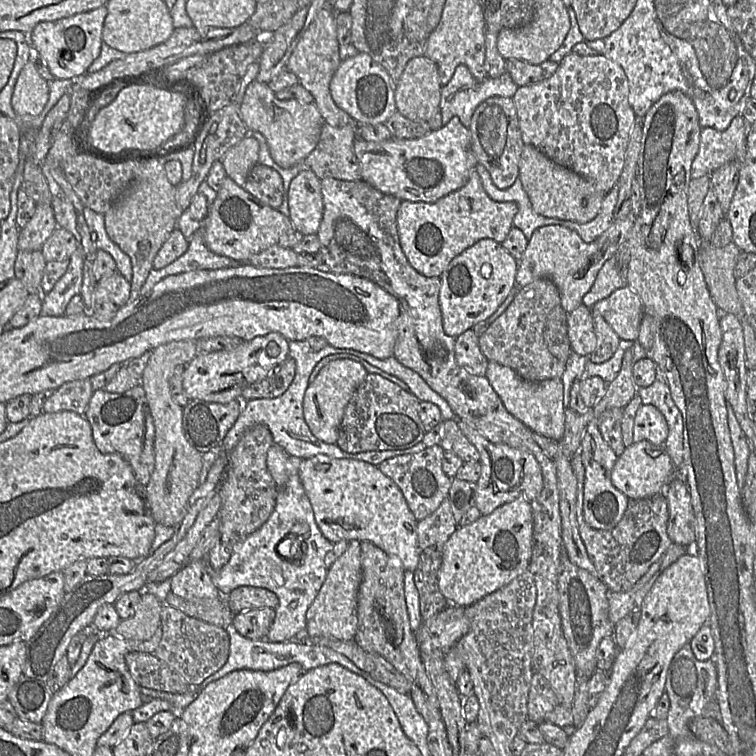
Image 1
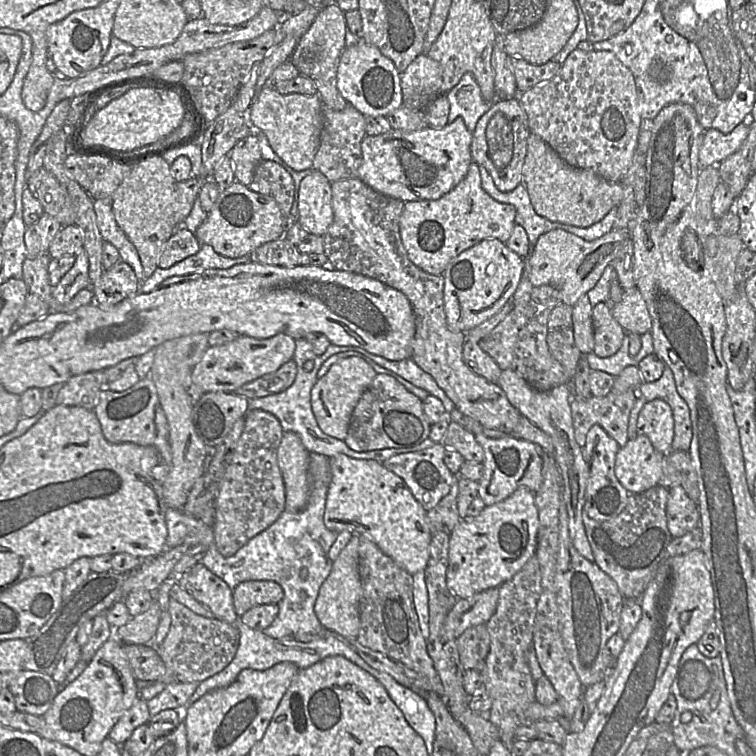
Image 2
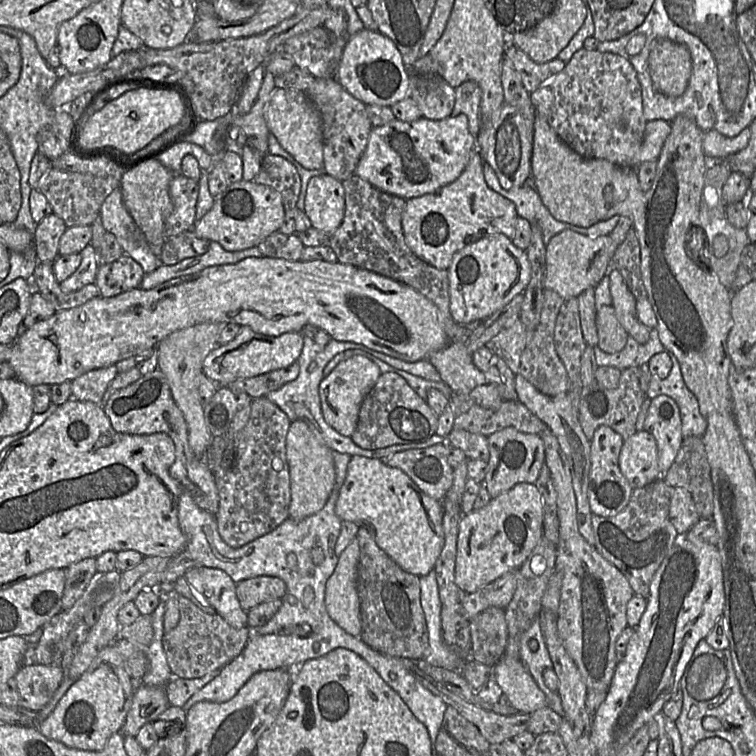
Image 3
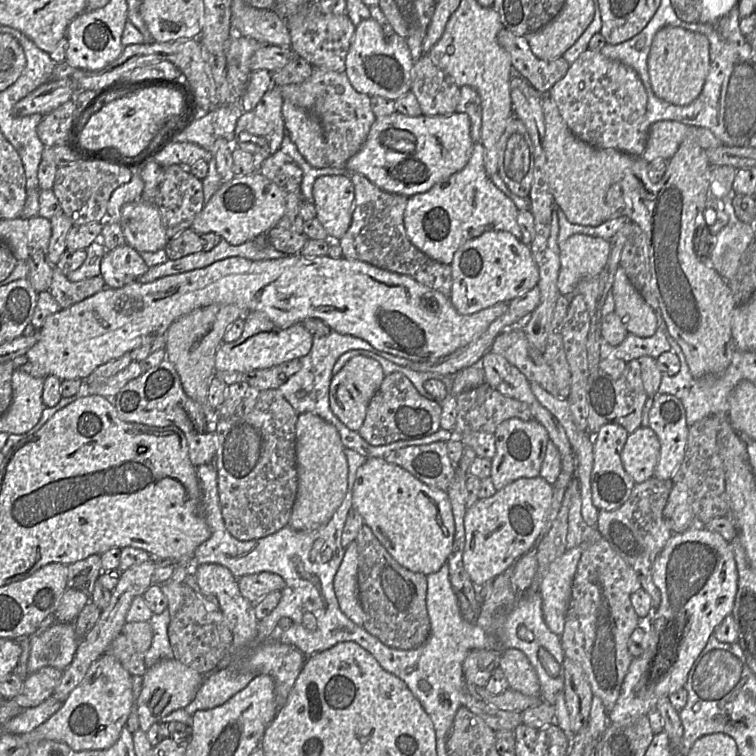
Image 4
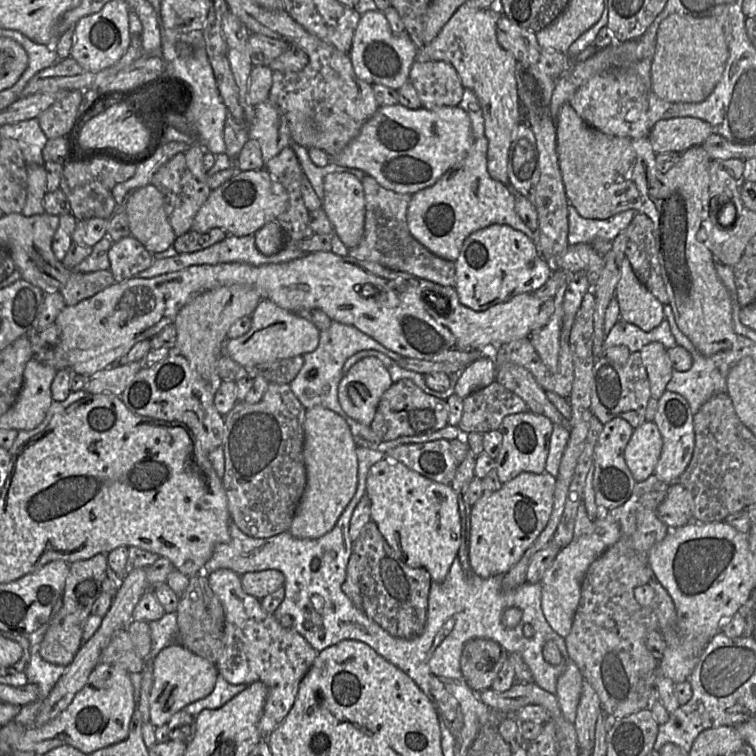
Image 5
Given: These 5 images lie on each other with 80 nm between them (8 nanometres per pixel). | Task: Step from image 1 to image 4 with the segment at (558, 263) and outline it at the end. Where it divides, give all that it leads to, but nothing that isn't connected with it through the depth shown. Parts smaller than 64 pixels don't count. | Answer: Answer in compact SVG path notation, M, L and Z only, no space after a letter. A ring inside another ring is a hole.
M575 234L560 246L557 287L561 295L573 294L584 279L599 276L608 260L610 243L602 238Z

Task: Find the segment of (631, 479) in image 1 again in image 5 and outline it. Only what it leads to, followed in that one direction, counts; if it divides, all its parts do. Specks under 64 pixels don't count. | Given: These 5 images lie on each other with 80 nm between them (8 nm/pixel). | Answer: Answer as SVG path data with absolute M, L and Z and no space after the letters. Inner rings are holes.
M644 421L634 429L624 450L624 459L636 482L654 474L662 444L660 431L653 421Z

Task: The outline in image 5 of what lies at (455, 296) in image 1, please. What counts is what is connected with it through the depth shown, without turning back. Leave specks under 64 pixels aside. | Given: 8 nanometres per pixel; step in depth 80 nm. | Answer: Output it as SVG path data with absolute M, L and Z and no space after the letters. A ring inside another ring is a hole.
M492 224L470 234L462 244L455 269L458 299L474 311L484 311L522 293L534 293L554 271L529 236L505 224Z

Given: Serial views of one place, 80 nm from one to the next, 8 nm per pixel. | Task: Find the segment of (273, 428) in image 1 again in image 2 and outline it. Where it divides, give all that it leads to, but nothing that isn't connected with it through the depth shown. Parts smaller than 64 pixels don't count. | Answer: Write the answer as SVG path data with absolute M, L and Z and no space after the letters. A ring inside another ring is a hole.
M305 339L296 340L295 352L292 357L293 361L297 366L297 374L292 385L286 390L277 393L271 394L268 396L250 399L248 403L248 409L250 410L263 410L273 414L280 422L283 432L293 432L297 434L304 447L310 453L316 453L320 455L325 455L328 458L335 455L347 455L360 457L360 453L364 452L356 452L350 449L344 440L339 440L333 437L326 435L319 428L315 416L311 407L311 389L314 384L317 382L318 377L317 373L321 367L321 365L333 354L338 354L347 351L354 351L359 353L359 351L365 355L368 352L360 347L355 346L336 346L330 344L326 351L317 356L313 352L312 344ZM312 360L314 362L314 367L311 371L305 371L304 364L307 361Z

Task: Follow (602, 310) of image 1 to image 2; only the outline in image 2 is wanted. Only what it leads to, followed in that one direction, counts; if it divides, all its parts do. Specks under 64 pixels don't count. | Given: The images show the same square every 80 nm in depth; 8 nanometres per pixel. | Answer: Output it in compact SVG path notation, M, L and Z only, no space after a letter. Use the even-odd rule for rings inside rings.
M636 288L625 290L621 300L611 304L611 313L627 334L642 336L651 330L646 303Z

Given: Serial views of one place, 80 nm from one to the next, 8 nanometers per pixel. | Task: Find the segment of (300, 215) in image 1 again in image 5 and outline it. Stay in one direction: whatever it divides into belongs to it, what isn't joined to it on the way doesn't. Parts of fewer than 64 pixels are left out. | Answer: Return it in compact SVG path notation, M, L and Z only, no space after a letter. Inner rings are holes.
M349 172L331 173L324 178L321 208L333 226L333 234L349 249L357 246L364 233L365 198L361 180Z

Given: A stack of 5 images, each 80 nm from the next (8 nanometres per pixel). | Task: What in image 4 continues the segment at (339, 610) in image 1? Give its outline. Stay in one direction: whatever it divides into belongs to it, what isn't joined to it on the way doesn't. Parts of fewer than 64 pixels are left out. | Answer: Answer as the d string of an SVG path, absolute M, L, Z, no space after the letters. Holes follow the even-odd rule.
M357 541L346 548L333 585L341 611L356 625L363 626L365 614L359 598Z

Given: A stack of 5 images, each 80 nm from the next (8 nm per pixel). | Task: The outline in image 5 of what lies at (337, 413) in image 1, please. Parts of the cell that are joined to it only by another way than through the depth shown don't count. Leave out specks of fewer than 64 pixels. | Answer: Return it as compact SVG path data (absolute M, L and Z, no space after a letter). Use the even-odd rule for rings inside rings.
M366 357L356 362L338 386L338 401L345 418L369 426L382 395L392 384L380 360Z

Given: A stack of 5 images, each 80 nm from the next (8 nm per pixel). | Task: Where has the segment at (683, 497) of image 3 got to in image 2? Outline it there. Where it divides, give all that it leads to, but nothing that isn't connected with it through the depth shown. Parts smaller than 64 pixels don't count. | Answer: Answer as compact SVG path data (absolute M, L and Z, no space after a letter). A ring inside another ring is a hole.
M681 485L669 488L666 515L667 527L673 538L681 537L699 527L697 504L688 497Z

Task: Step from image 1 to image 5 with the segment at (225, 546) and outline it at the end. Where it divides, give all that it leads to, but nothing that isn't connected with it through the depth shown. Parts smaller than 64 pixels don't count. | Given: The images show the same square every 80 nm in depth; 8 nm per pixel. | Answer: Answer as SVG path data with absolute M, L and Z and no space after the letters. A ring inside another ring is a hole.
M270 383L258 403L238 402L224 416L225 430L222 448L225 467L222 483L232 522L250 537L269 538L290 530L307 481L303 458L306 412L307 409L291 391L289 384Z

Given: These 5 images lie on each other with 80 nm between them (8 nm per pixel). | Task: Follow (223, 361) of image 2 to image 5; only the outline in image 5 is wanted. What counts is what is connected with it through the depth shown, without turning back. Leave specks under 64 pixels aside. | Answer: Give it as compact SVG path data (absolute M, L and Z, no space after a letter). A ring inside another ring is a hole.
M261 300L251 315L251 322L246 334L224 343L225 352L245 368L305 355L313 352L319 344L321 331L311 321L298 313L282 309L270 300Z

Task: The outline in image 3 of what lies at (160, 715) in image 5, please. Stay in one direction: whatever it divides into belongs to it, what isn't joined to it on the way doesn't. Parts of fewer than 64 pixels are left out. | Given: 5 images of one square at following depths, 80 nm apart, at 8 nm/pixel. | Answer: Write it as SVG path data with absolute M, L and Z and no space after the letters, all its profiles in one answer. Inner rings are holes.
M143 684L135 693L121 728L123 736L136 736L142 726L152 723L170 707L165 687Z

